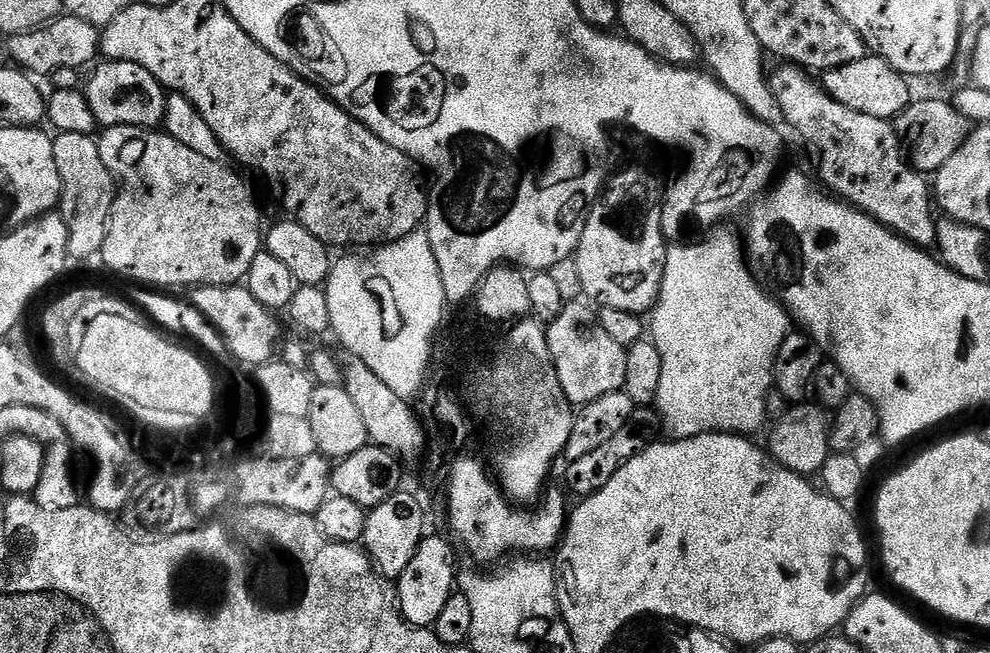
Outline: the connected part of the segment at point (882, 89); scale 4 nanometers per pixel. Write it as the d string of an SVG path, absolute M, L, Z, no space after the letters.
M865 54L858 62L850 62L850 66L838 66L834 70L823 73L822 87L842 106L850 106L858 114L870 114L870 118L882 118L895 121L899 112L904 112L913 103L912 92L908 89L909 77L903 76L890 62L886 62L875 54Z

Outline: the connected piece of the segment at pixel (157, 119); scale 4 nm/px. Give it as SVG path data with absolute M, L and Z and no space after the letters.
M105 59L103 63L97 63L91 69L92 77L89 80L87 77L86 80L88 88L83 89L85 98L90 102L90 110L94 110L97 125L104 128L113 128L121 124L122 126L159 129L164 123L168 105L164 85L157 82L154 74L150 74L150 70L134 62Z

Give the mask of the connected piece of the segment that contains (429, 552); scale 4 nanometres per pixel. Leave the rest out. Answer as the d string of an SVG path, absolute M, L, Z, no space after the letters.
M425 535L414 558L410 558L410 566L402 570L395 585L400 615L407 624L412 624L416 628L432 628L435 625L438 613L446 607L446 602L450 602L458 584L455 551L457 552L457 549L451 539L443 540L440 536Z

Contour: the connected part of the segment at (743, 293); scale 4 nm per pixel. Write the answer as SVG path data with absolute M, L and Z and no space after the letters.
M716 230L711 233L709 240L700 240L697 244L677 243L669 247L666 258L666 270L660 287L660 297L656 299L656 307L650 313L650 339L658 346L658 354L662 354L662 386L658 386L656 395L655 411L660 411L664 419L664 428L673 440L689 440L695 436L705 436L708 432L727 432L729 434L752 434L764 424L764 407L768 404L768 391L774 388L772 378L772 367L776 361L778 350L782 342L787 338L794 321L787 308L780 303L775 295L766 293L760 289L760 284L755 280L753 269L746 259L745 249L740 248L740 240L732 232L720 232Z

